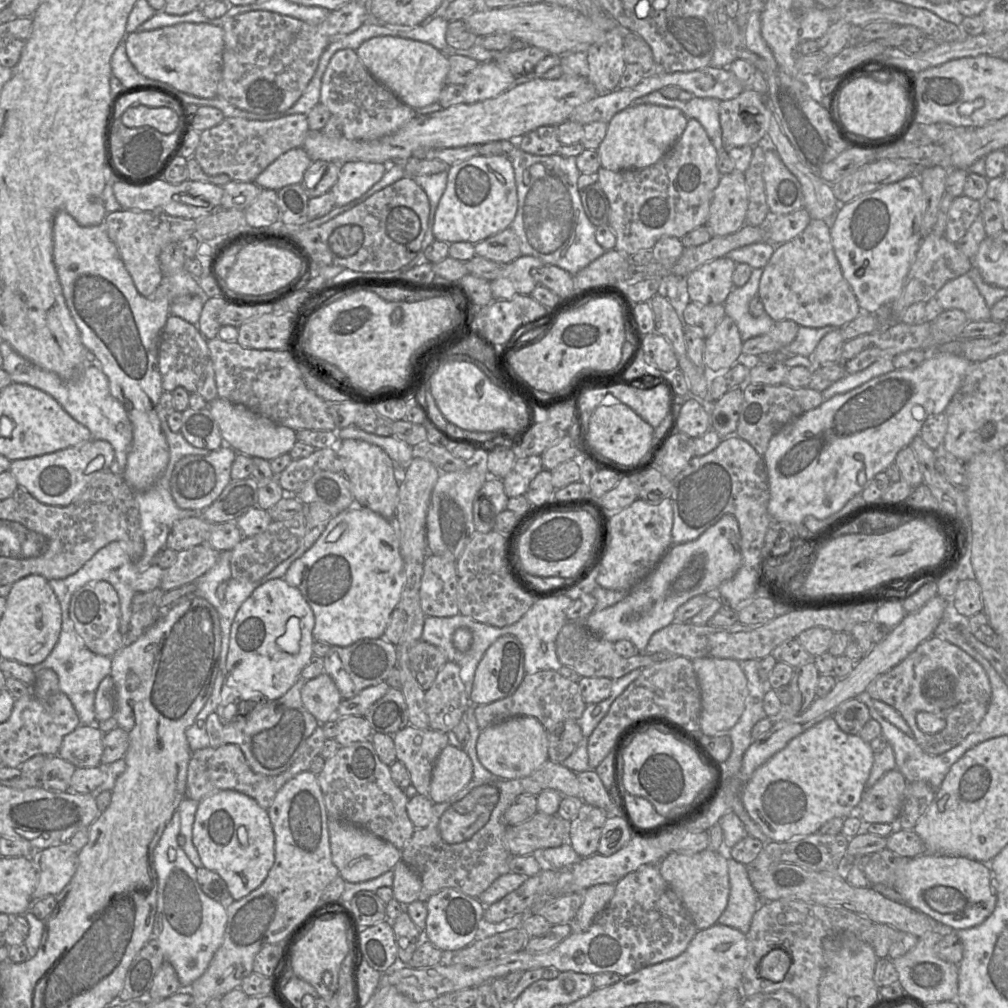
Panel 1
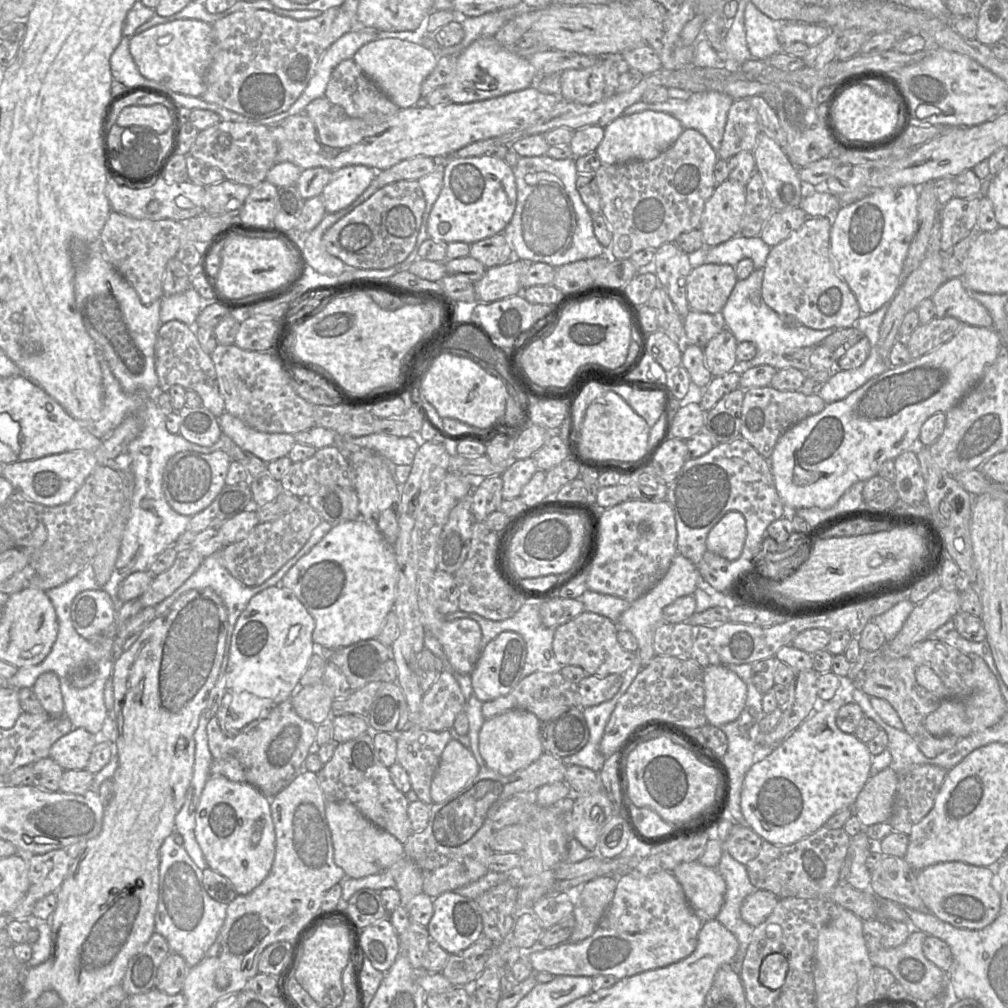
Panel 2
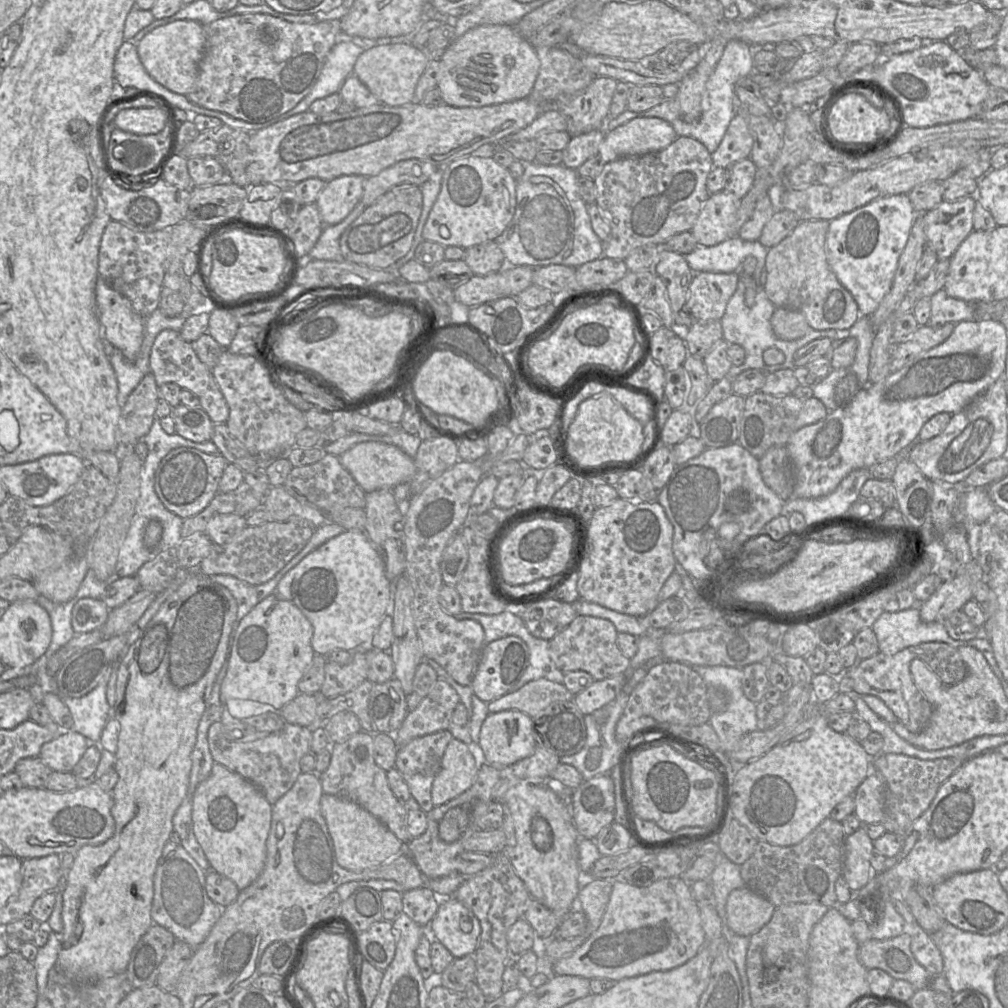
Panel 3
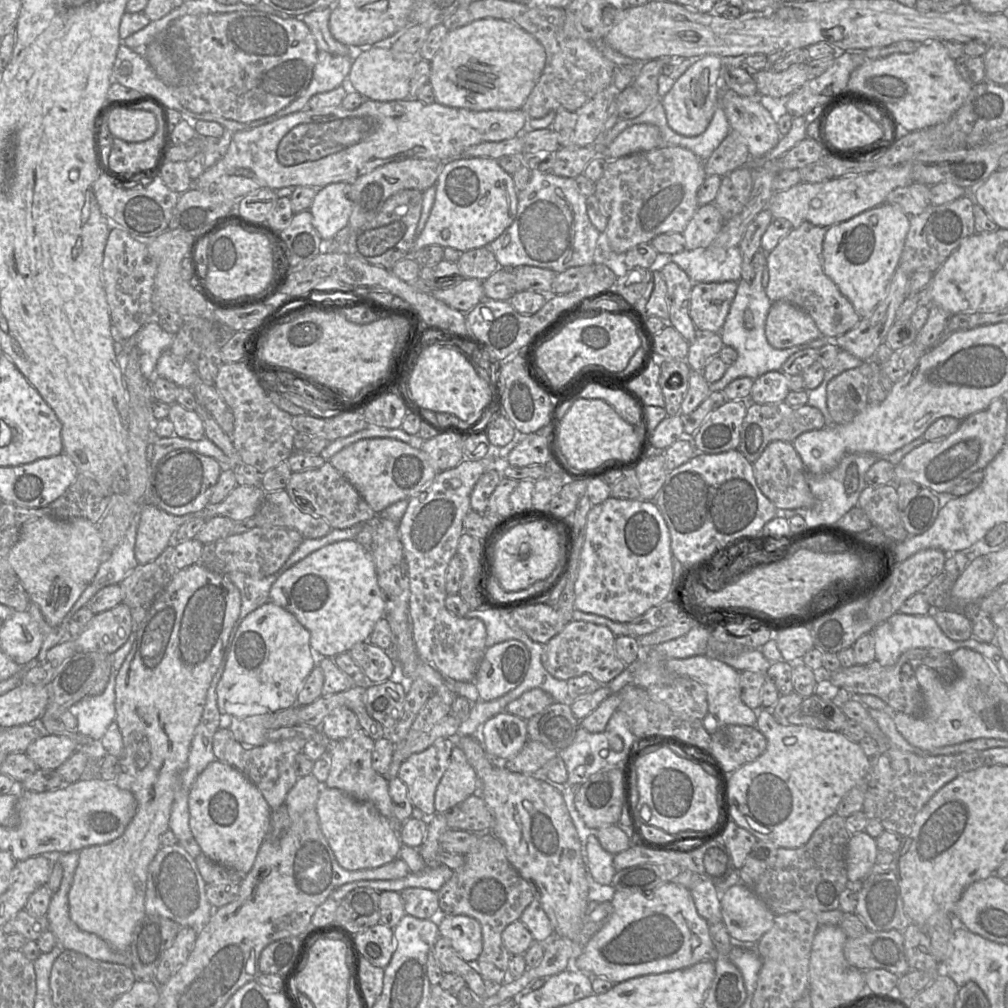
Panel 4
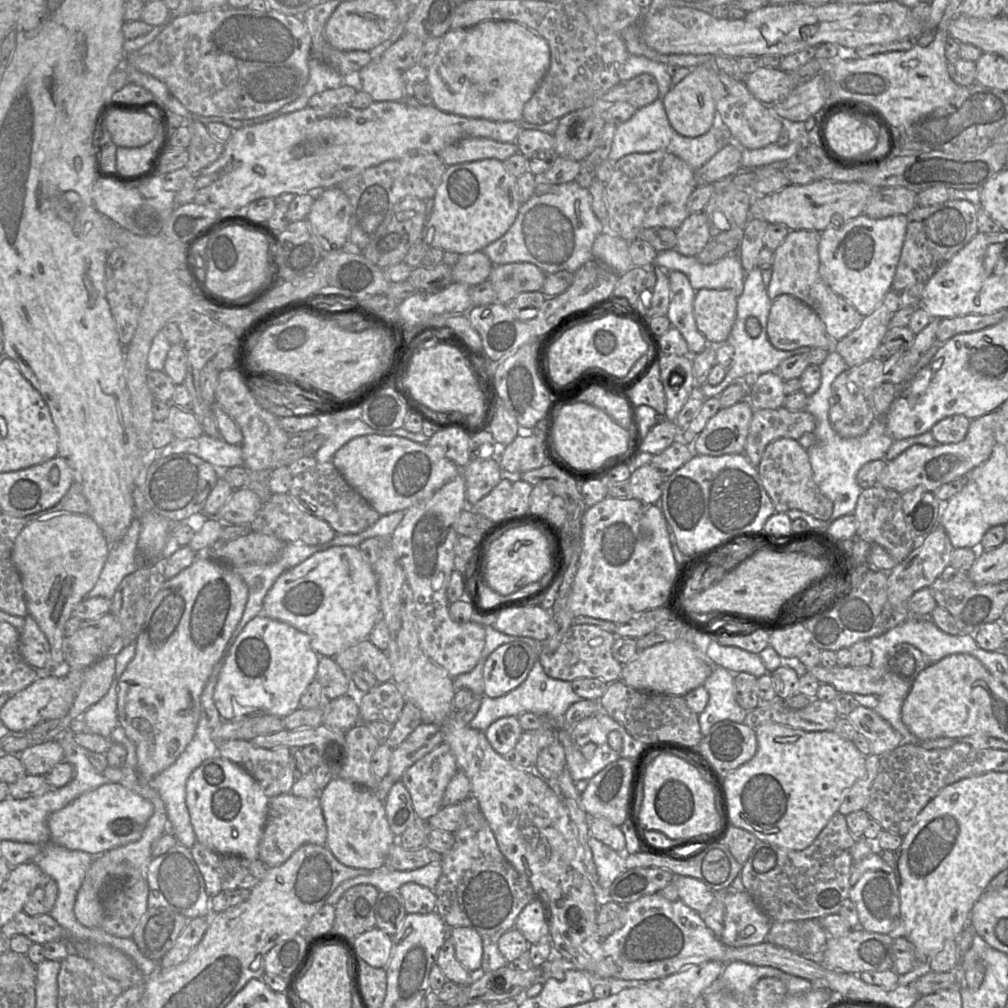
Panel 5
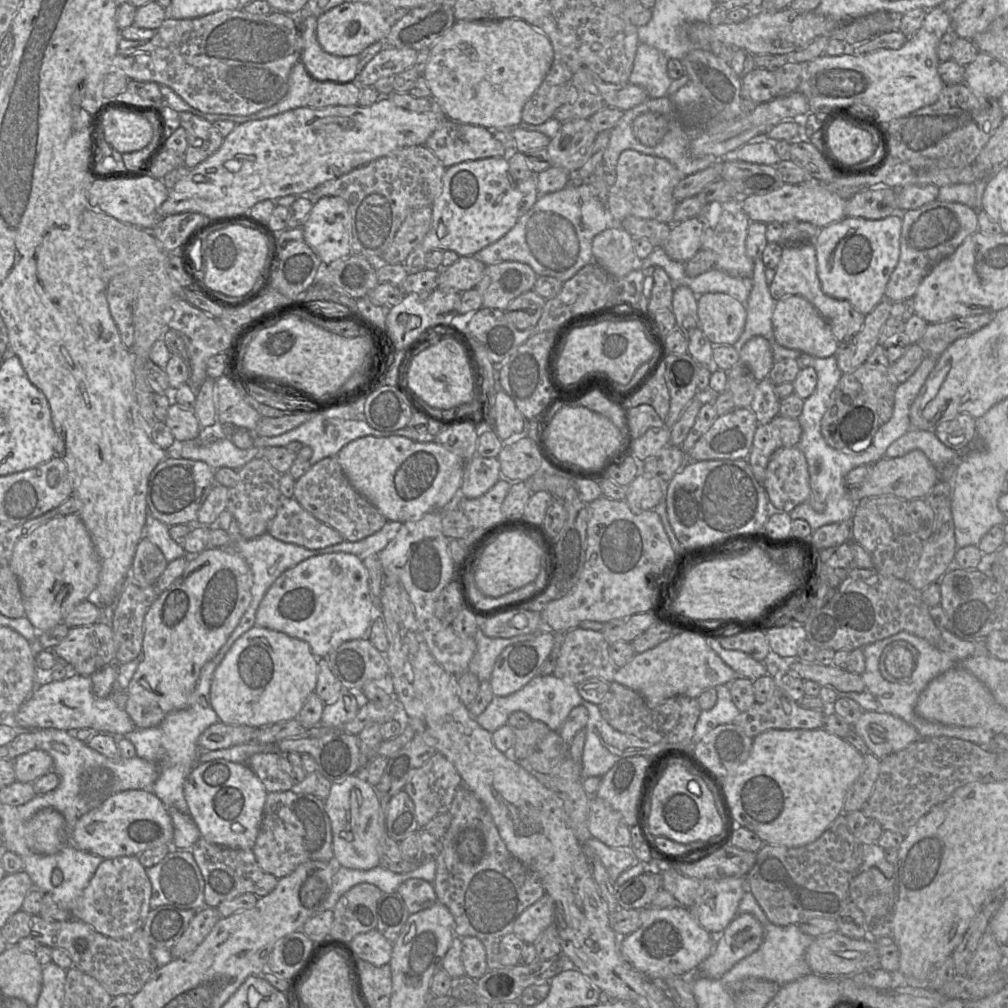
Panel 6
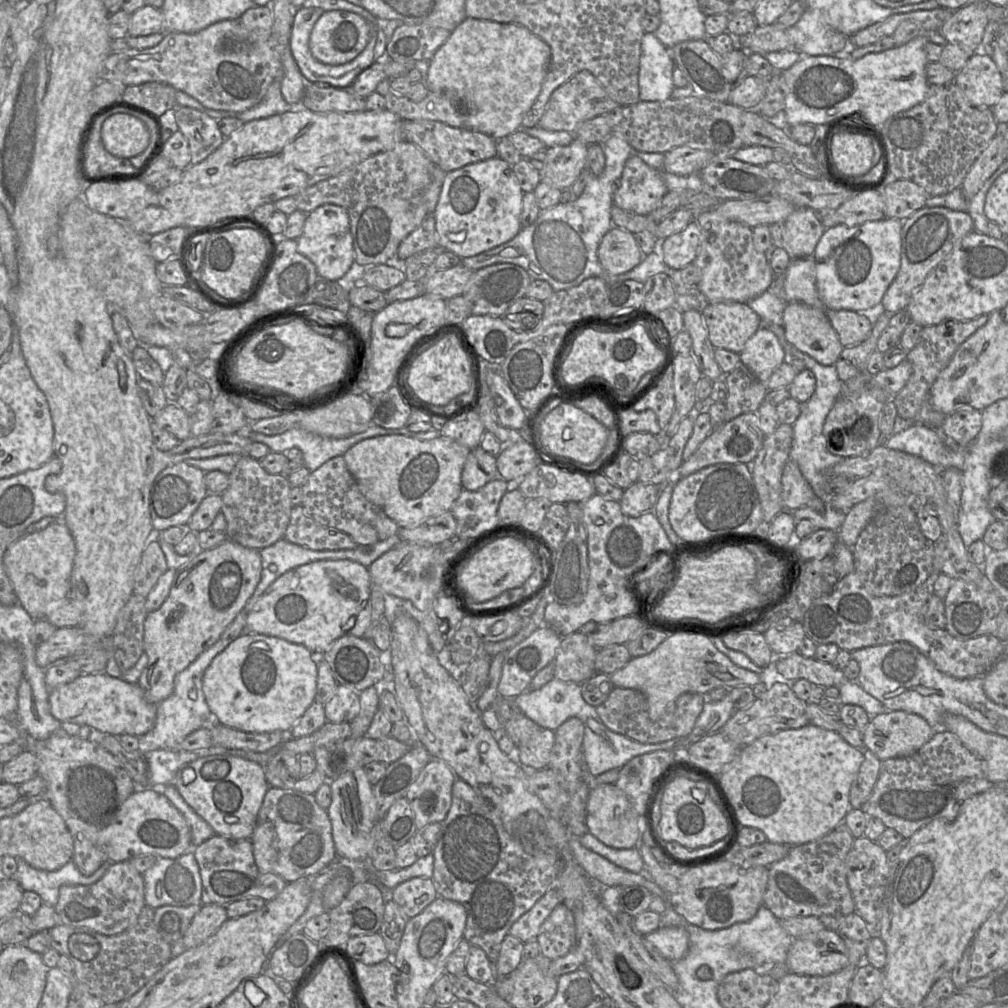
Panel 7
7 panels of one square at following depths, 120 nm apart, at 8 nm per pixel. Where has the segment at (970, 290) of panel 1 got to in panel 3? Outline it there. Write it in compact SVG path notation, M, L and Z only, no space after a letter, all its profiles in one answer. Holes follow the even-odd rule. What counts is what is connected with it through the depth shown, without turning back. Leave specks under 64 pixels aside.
M944 289L937 291L930 298L930 325L940 328L947 323L957 324L962 321L973 321L977 318L976 309L963 300L949 297Z

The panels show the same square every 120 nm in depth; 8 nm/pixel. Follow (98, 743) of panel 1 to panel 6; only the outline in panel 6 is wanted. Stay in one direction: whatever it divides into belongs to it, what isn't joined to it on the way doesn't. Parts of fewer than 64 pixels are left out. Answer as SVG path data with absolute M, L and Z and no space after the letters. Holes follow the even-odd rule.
M39 748L19 755L13 760L16 781L33 783L37 778L53 769L53 759Z

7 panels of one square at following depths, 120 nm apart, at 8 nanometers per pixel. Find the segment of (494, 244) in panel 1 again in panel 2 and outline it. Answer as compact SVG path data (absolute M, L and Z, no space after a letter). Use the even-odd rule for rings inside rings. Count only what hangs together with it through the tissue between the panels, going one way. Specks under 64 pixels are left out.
M499 233L471 244L469 256L491 268L512 260L514 253L504 234Z

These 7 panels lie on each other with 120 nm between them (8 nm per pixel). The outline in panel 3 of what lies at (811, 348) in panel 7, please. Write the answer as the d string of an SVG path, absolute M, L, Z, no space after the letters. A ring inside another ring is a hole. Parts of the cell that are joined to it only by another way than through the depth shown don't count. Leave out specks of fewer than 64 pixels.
M783 307L775 309L771 326L775 335L785 341L799 339L813 329L801 311Z

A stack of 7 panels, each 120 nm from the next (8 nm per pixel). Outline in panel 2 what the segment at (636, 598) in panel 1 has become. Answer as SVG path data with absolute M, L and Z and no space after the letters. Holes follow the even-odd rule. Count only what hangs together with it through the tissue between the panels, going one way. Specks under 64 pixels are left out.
M735 511L727 512L709 531L707 550L729 561L741 555L746 538L744 517ZM677 553L665 576L646 594L630 602L630 607L624 611L618 618L619 629L625 629L631 632L638 642L637 656L640 658L642 668L647 666L656 656L653 648L653 637L657 627L662 622L662 611L669 604L680 597L693 595L699 588L699 583L704 581L695 565Z

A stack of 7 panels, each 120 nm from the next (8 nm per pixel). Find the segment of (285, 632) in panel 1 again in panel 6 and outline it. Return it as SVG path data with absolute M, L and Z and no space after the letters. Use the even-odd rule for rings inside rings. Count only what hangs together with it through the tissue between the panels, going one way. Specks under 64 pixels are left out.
M254 626L240 636L226 653L222 662L216 668L210 687L210 703L216 712L219 721L229 725L244 725L254 728L261 728L280 722L296 719L304 706L309 696L315 692L318 679L318 660L322 657L316 657L311 651L309 644L306 641L293 638L285 633Z

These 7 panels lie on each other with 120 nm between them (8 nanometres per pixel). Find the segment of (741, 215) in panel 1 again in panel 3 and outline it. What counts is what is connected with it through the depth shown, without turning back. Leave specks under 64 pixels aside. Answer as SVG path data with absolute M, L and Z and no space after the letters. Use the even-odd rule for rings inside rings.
M725 190L709 196L691 230L697 245L715 246L732 236L740 201Z

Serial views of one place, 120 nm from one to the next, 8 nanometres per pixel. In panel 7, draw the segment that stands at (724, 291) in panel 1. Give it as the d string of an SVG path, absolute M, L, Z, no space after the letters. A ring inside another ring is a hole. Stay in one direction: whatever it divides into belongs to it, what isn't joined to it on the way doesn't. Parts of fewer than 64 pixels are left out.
M704 303L701 314L712 345L738 354L762 327L761 318L746 303Z

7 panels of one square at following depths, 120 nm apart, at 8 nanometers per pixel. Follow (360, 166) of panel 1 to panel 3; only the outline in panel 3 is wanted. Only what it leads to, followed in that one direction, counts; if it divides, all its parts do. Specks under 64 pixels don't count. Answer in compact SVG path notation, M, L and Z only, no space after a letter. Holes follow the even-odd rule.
M361 175L340 176L326 183L316 204L324 226L343 221L361 201L366 177Z

